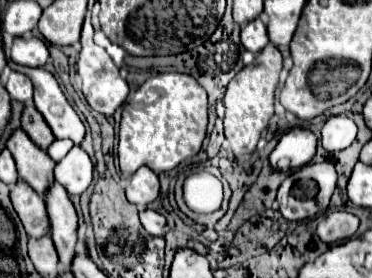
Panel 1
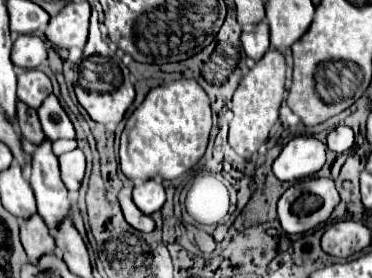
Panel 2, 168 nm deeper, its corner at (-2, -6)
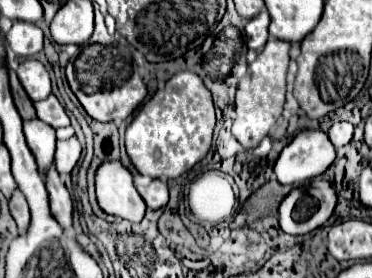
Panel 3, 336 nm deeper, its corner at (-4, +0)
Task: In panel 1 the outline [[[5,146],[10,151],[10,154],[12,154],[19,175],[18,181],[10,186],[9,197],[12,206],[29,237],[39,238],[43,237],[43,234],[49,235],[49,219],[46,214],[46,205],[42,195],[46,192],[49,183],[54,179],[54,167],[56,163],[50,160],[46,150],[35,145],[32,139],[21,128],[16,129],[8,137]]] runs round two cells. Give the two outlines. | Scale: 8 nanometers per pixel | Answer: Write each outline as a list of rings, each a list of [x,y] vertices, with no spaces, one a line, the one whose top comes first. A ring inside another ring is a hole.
[[[21,128],[8,137],[5,146],[16,163],[19,178],[24,179],[36,193],[43,195],[54,179],[56,166],[46,150],[35,145]]]
[[[19,178],[10,186],[9,197],[29,237],[49,235],[49,219],[42,195],[31,189],[24,179]]]

